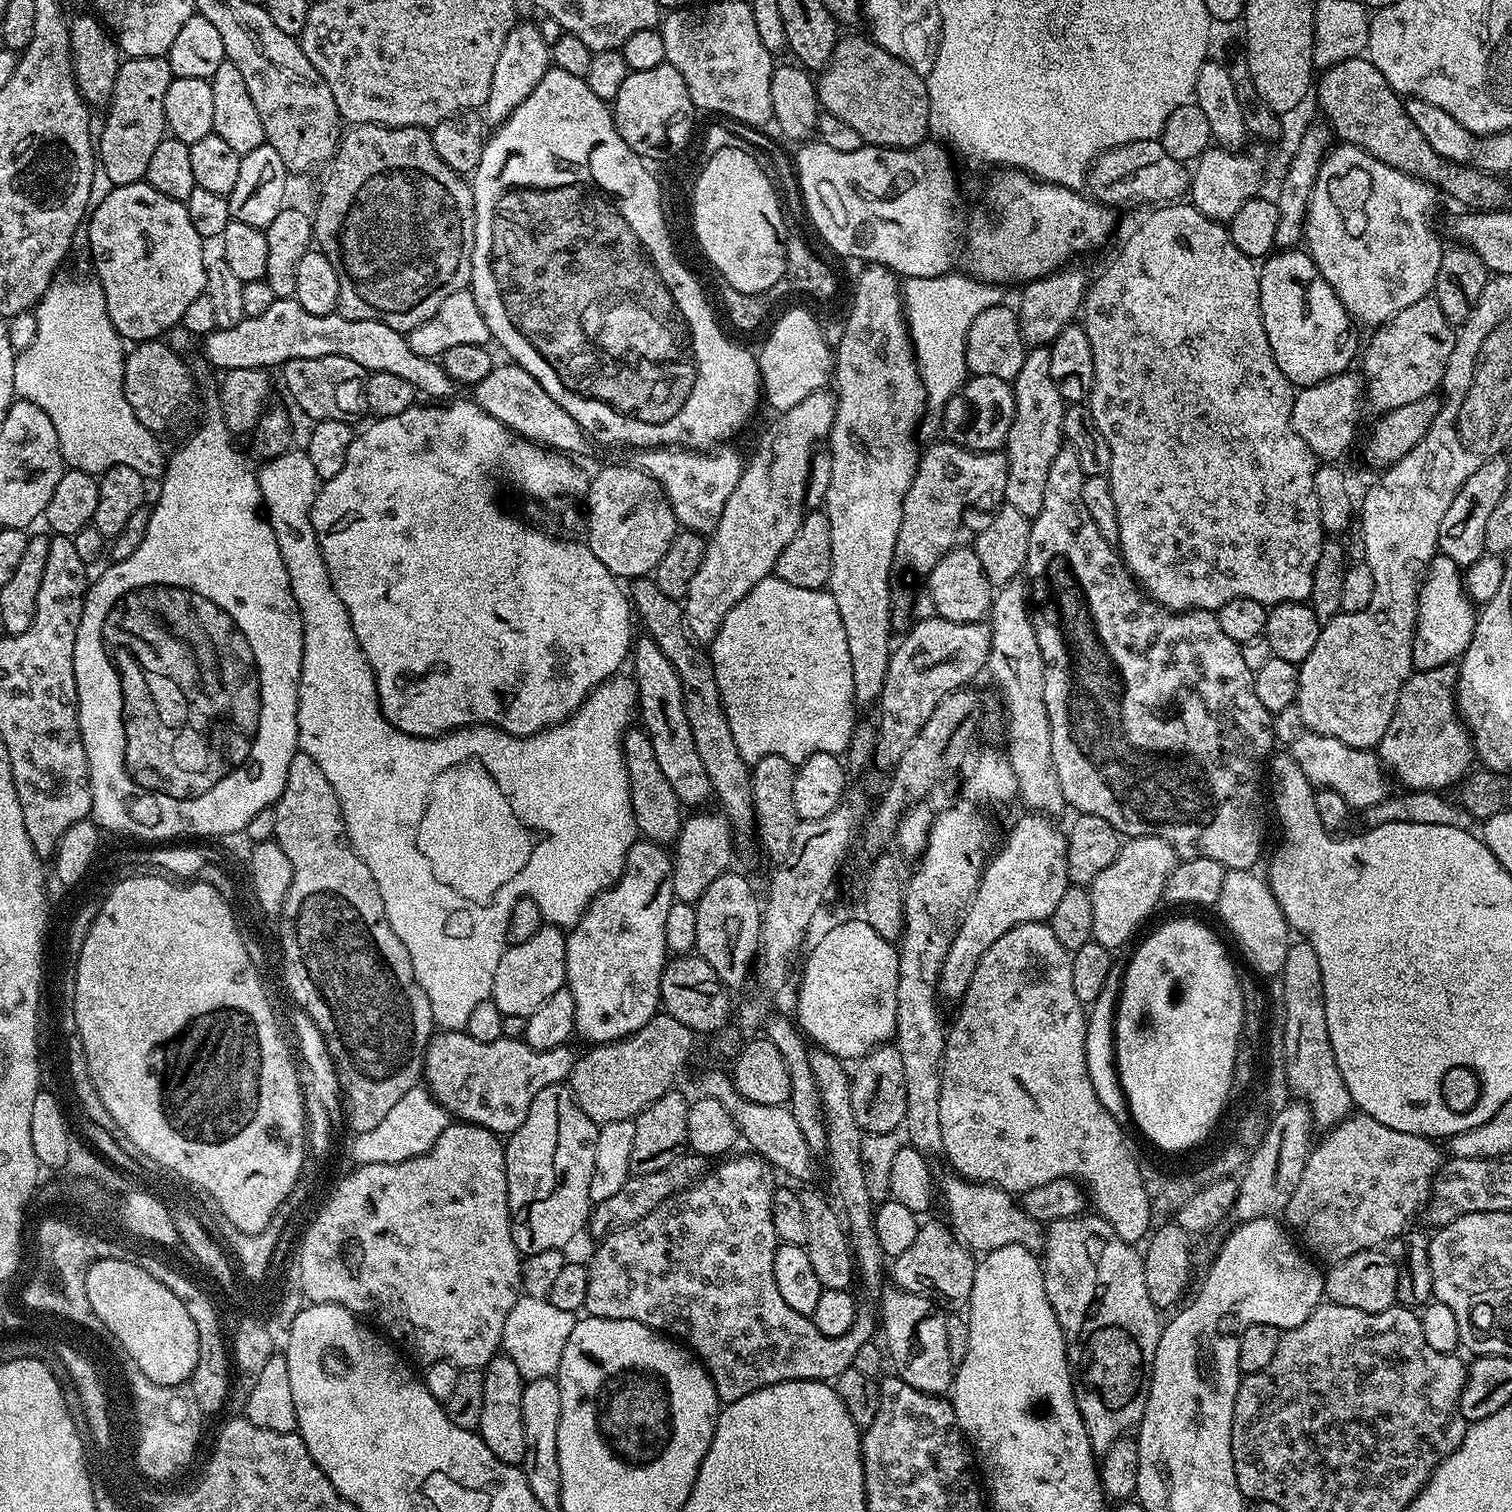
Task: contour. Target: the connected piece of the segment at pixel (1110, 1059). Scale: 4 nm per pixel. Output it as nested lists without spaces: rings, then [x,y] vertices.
[[[1118,962],[1112,964],[1101,993],[1089,1007],[1086,1036],[1086,1064],[1090,1080],[1094,1085],[1094,1092],[1102,1106],[1106,1106],[1106,1112],[1122,1126],[1131,1123],[1128,1100],[1125,1098],[1124,1088],[1120,1085],[1120,1076],[1115,1063],[1115,1014],[1120,989],[1123,987],[1124,969],[1125,967]]]

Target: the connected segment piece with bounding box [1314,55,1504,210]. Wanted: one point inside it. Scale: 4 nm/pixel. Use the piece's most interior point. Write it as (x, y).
(1363, 108)

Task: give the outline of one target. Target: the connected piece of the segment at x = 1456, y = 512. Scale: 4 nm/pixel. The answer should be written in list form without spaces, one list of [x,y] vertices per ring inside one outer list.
[[[1501,454],[1482,462],[1470,478],[1458,490],[1454,502],[1450,502],[1450,510],[1446,510],[1446,518],[1442,518],[1442,526],[1438,526],[1439,555],[1450,558],[1455,564],[1467,566],[1473,564],[1479,556],[1485,555],[1484,539],[1486,538],[1486,522],[1490,514],[1502,502],[1502,494],[1506,494],[1506,482],[1510,478],[1507,455]]]

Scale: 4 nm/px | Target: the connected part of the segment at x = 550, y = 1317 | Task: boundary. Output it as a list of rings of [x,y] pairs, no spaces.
[[[521,1294],[514,1302],[514,1310],[506,1314],[501,1347],[522,1374],[524,1380],[553,1377],[560,1369],[562,1350],[569,1340],[570,1331],[576,1325],[577,1313],[558,1310],[547,1298],[534,1298]]]

